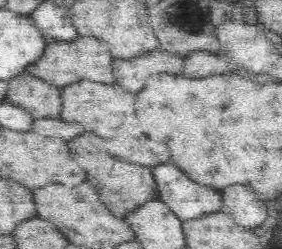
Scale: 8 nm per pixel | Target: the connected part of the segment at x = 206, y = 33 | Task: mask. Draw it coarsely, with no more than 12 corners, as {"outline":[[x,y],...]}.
{"outline":[[178,26],[156,30],[166,52],[185,58],[194,51],[221,53],[214,26],[190,34]]}

